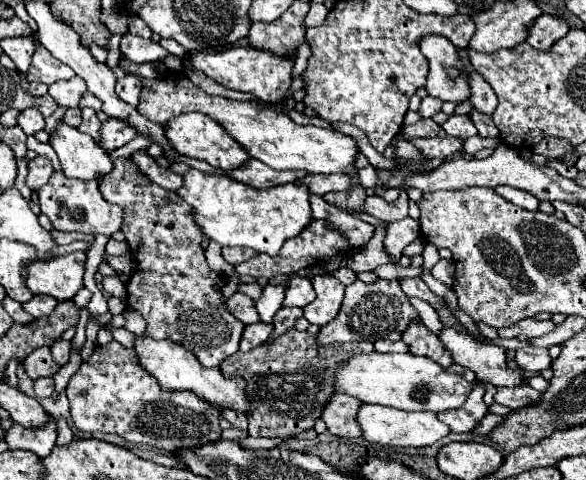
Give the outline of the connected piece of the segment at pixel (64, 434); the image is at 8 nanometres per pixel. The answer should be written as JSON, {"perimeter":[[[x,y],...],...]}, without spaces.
{"perimeter":[[[64,418],[57,420],[57,445],[66,445],[73,440],[74,433]]]}

